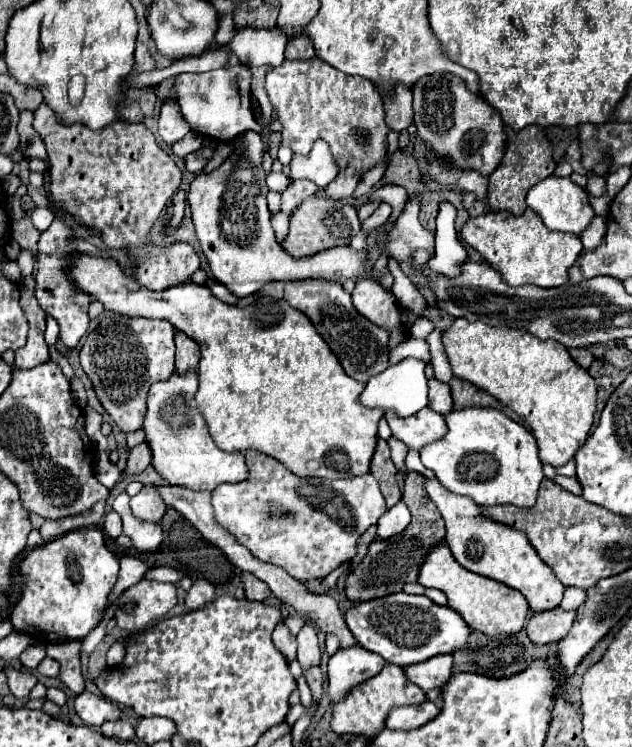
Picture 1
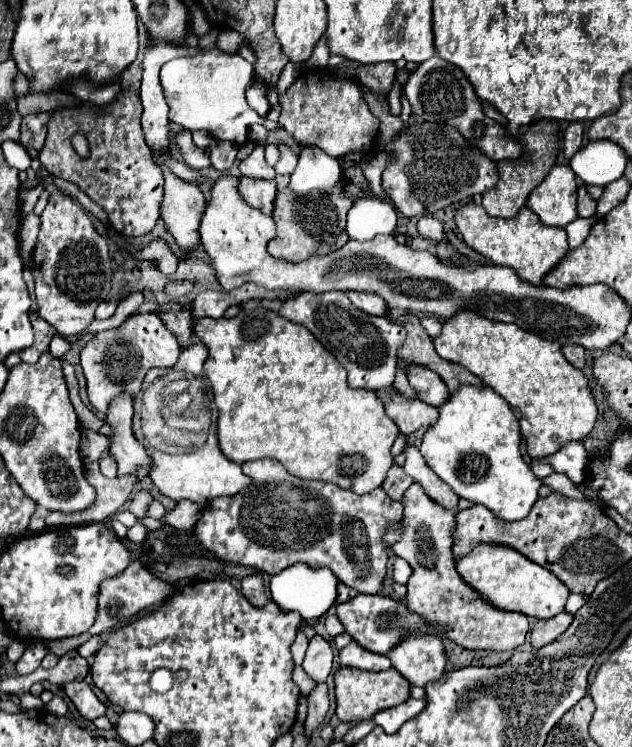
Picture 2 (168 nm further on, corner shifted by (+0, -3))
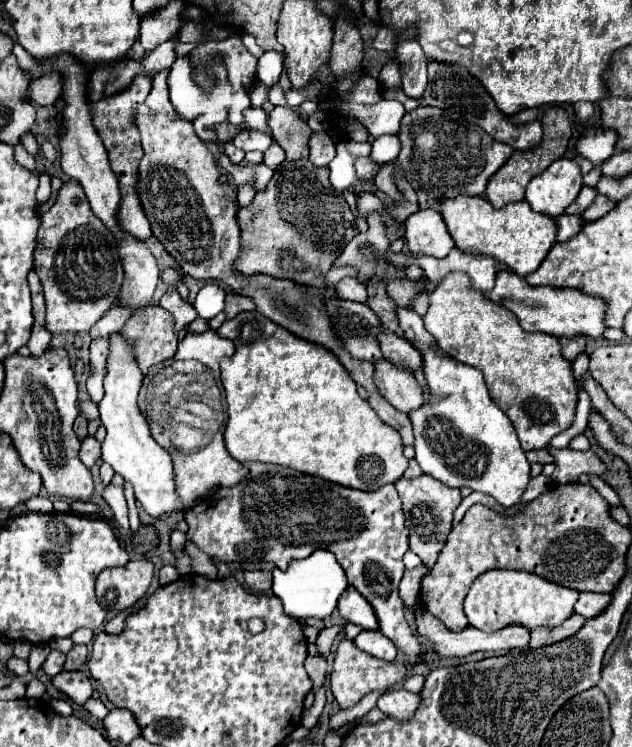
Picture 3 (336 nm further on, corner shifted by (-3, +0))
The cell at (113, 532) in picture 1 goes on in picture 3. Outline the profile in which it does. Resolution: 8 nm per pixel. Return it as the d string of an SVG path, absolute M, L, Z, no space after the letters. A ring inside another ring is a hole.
M107 486L103 494L107 496L107 504L111 506L113 516L115 516L115 520L119 522L119 526L121 526L121 528L125 528L125 530L129 530L127 502L125 502L125 496L123 496L123 488L117 488L117 486Z

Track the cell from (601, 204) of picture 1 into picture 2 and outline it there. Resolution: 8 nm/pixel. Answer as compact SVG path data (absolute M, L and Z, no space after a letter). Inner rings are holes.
M586 185L578 187L578 217L594 217L596 213L596 201L588 197Z

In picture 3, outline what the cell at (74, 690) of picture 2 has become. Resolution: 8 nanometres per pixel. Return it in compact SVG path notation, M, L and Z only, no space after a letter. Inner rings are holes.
M59 672L53 676L53 686L61 692L65 692L73 702L85 704L93 698L93 686L87 674L83 672Z

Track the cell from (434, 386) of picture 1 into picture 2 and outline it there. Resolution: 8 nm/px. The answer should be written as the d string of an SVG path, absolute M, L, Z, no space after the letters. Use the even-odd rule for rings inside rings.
M408 363L406 377L408 377L410 385L416 389L418 399L426 401L432 407L440 407L444 403L444 399L448 399L448 395L450 395L444 381L440 381L440 377L426 367Z

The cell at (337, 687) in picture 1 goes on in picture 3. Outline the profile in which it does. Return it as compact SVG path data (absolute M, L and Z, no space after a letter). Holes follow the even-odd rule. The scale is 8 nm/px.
M361 632L361 634L353 640L353 644L355 644L359 650L363 650L363 652L375 656L375 658L387 660L387 662L393 662L395 656L397 656L395 644L393 644L385 634L381 634L381 632Z

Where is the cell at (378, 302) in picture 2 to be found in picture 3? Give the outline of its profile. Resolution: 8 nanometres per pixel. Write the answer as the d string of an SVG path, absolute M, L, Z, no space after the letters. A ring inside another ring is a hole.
M345 278L341 284L335 286L335 292L337 296L343 296L345 300L359 300L359 302L365 302L365 288L359 286L355 288L355 284L359 284L355 278Z

